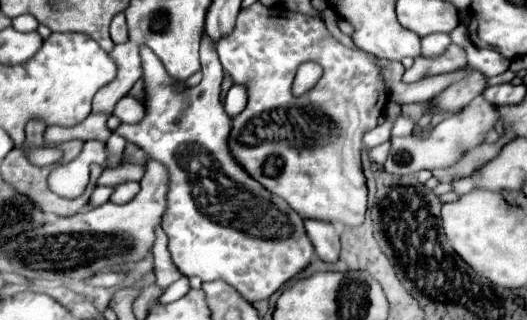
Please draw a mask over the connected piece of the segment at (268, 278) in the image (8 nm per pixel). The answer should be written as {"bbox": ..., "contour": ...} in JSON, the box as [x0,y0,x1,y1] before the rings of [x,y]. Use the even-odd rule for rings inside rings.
{"bbox":[116,35,314,303],"contour":[[[204,35],[204,39],[201,40],[199,53],[204,77],[198,87],[188,89],[164,71],[162,61],[148,47],[142,47],[140,57],[144,69],[146,117],[136,125],[120,125],[116,133],[120,133],[126,141],[142,147],[150,159],[162,161],[170,171],[168,211],[162,221],[162,229],[168,235],[168,251],[180,273],[186,277],[198,275],[202,281],[222,279],[228,285],[232,285],[246,301],[254,303],[268,299],[290,277],[302,271],[314,257],[314,247],[304,231],[302,217],[292,207],[288,207],[284,199],[270,195],[230,155],[230,117],[226,115],[220,103],[220,83],[224,73],[217,51],[210,43],[208,35]]]}

